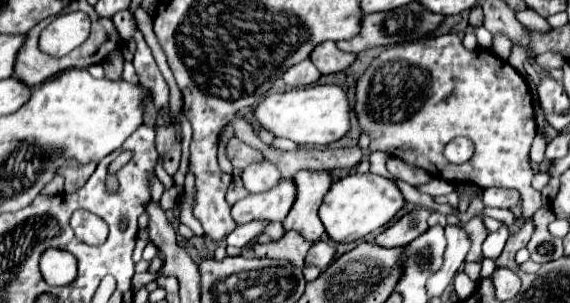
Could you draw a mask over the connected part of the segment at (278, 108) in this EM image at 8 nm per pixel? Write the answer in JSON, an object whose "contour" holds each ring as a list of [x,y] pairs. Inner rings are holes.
{"contour":[[[309,85],[265,97],[255,109],[255,119],[277,137],[287,137],[299,145],[329,145],[349,133],[349,113],[349,97],[341,85]]]}

